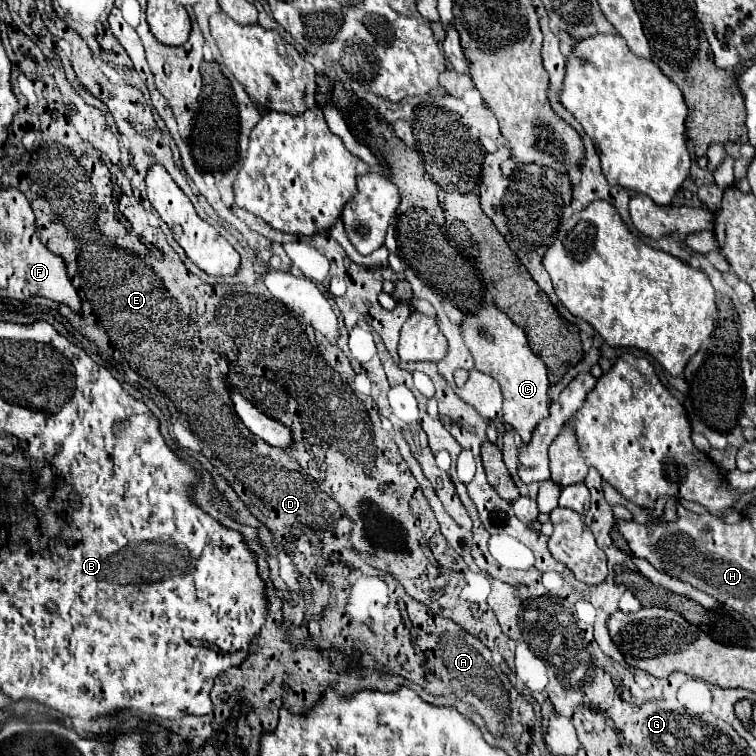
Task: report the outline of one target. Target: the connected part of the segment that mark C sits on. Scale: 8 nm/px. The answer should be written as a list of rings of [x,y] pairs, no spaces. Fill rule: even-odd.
[[[496,305],[482,307],[478,313],[464,313],[461,334],[466,347],[470,349],[476,369],[498,381],[504,395],[504,421],[512,425],[522,441],[530,441],[532,429],[540,419],[548,417],[548,377],[544,361],[528,347],[524,331],[512,323],[512,319]]]

